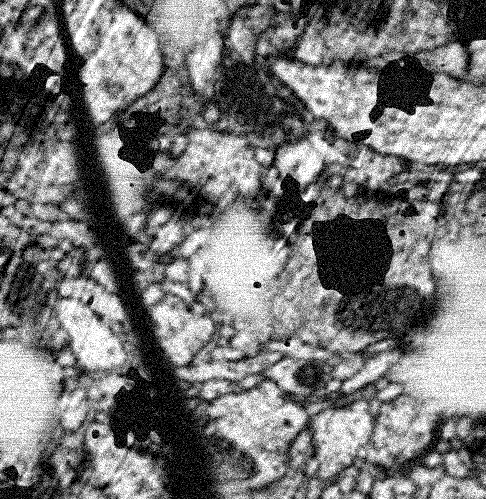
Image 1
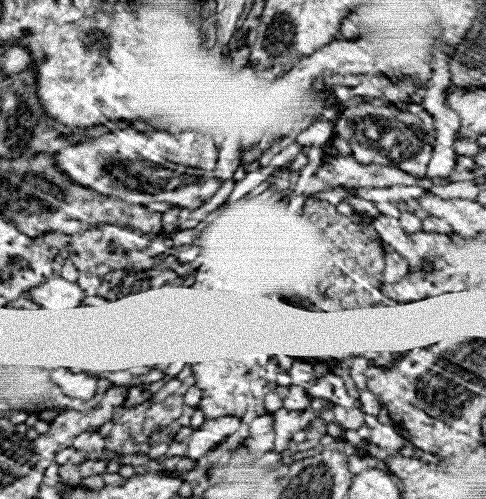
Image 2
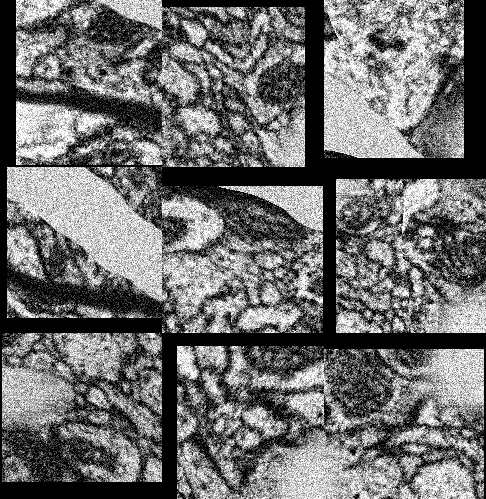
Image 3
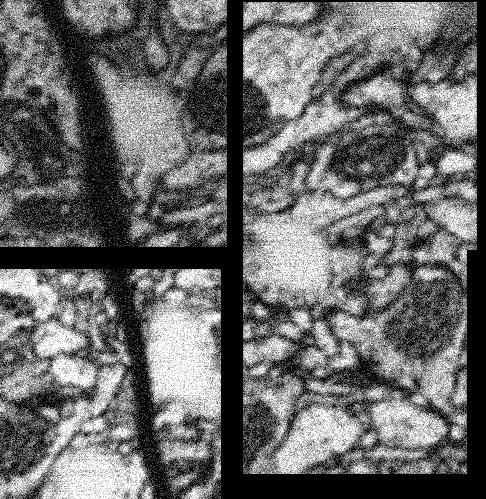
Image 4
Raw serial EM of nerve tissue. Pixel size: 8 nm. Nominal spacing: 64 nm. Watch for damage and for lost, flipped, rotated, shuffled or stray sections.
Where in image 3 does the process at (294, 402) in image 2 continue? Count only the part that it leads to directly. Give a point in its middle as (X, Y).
(39, 361)

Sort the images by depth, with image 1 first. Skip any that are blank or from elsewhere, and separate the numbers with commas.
1, 3, 4, 2

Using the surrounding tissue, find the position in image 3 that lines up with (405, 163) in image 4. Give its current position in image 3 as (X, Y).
(235, 357)

